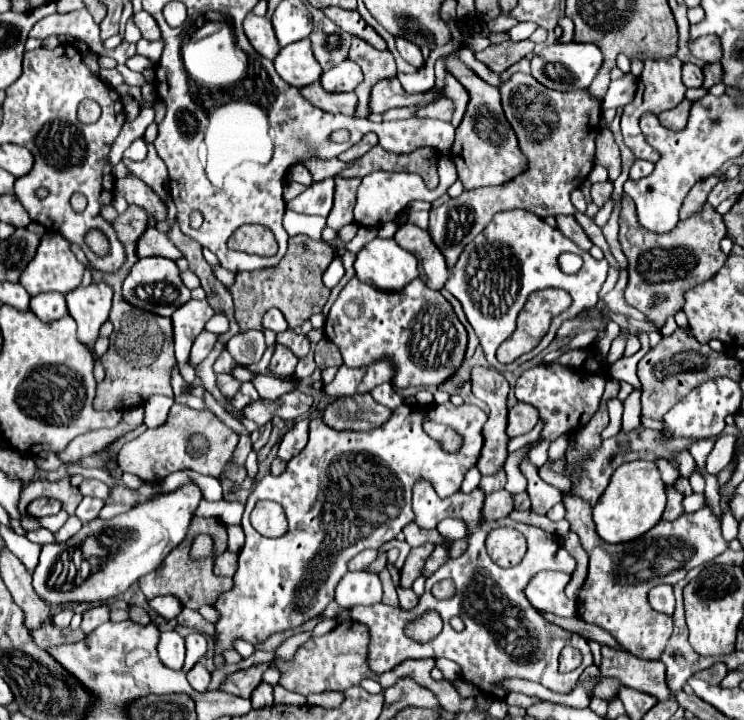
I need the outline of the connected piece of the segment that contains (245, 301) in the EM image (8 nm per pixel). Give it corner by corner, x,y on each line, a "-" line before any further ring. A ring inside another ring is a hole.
294,235
288,239
288,249
282,263
276,269
260,269
252,272
239,272
236,283
226,287
234,299
234,319
240,333
250,329
262,329
262,315
276,307
286,317
290,329
308,321
314,313
320,313
328,301
330,289
322,285
322,273
334,259
334,251
324,241
314,241
308,235

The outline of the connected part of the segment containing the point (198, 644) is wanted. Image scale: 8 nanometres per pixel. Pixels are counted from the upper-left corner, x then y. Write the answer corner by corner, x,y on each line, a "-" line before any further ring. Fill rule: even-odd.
190,633
186,637
186,661
184,661
182,671
188,673
198,663
198,659
206,655
206,651
208,651
206,637
202,633

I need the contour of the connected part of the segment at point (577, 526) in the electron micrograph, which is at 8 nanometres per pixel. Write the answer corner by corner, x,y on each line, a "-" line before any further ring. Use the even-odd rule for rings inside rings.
568,495
564,497
564,507
566,507
566,521
570,523
570,529
580,537
580,543
584,547
584,551
590,557
590,565
588,565
588,577
580,589
578,595
578,603
580,603
580,617
588,623
594,623
606,631
610,631
618,643
630,651
636,657
642,659
650,659
656,661
662,655
662,647
666,645
666,639
670,639
670,631
672,631
672,617
658,613
650,607
648,603
648,591
656,585
676,585
690,569
704,565
708,561
712,561
714,557
718,557
720,553
726,551
728,543
722,537
720,531
720,523
714,519
714,515
710,513
708,507
696,511
696,513
684,513
682,517
678,517
676,521
662,521
658,523
658,527
654,527
654,531
648,531
646,535
642,535
642,539
634,539
634,543
620,543
620,545
610,545
610,543
602,543
602,539
598,539
594,521
592,521
592,505
576,495

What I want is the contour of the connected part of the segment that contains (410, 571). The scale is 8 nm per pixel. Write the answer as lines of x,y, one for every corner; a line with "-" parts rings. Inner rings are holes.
424,543
420,547
410,549
410,553
406,557
406,563
400,571
400,587
404,587
404,589
412,587
416,577
420,577
420,571
422,571
422,567
424,567
424,563
426,563
426,559
432,551
434,551
432,543

